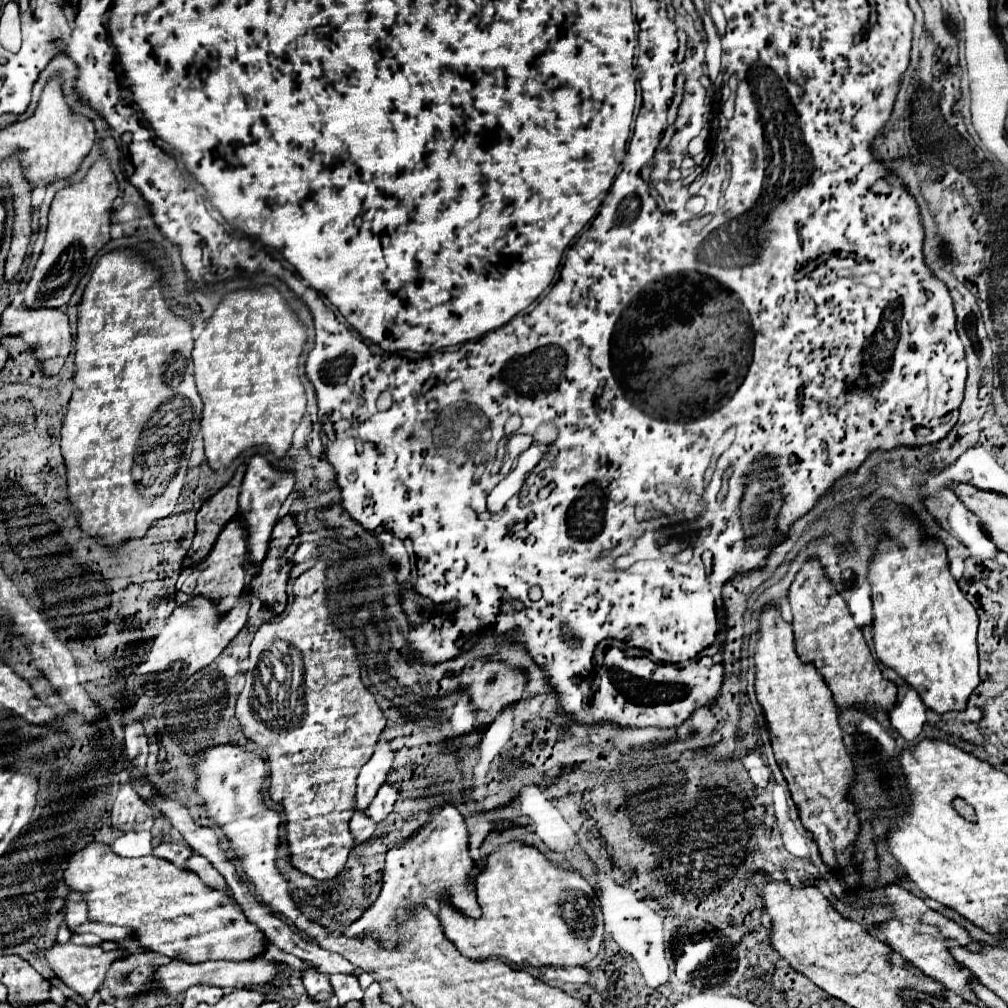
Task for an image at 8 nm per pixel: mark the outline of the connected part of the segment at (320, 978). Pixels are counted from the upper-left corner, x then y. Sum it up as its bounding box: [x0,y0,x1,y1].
[303,965,333,1003]

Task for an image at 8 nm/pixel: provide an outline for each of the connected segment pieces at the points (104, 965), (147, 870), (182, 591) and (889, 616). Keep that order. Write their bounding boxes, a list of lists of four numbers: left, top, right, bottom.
[[45,943,121,1001],[65,843,267,963],[175,519,247,605],[869,499,981,713]]

